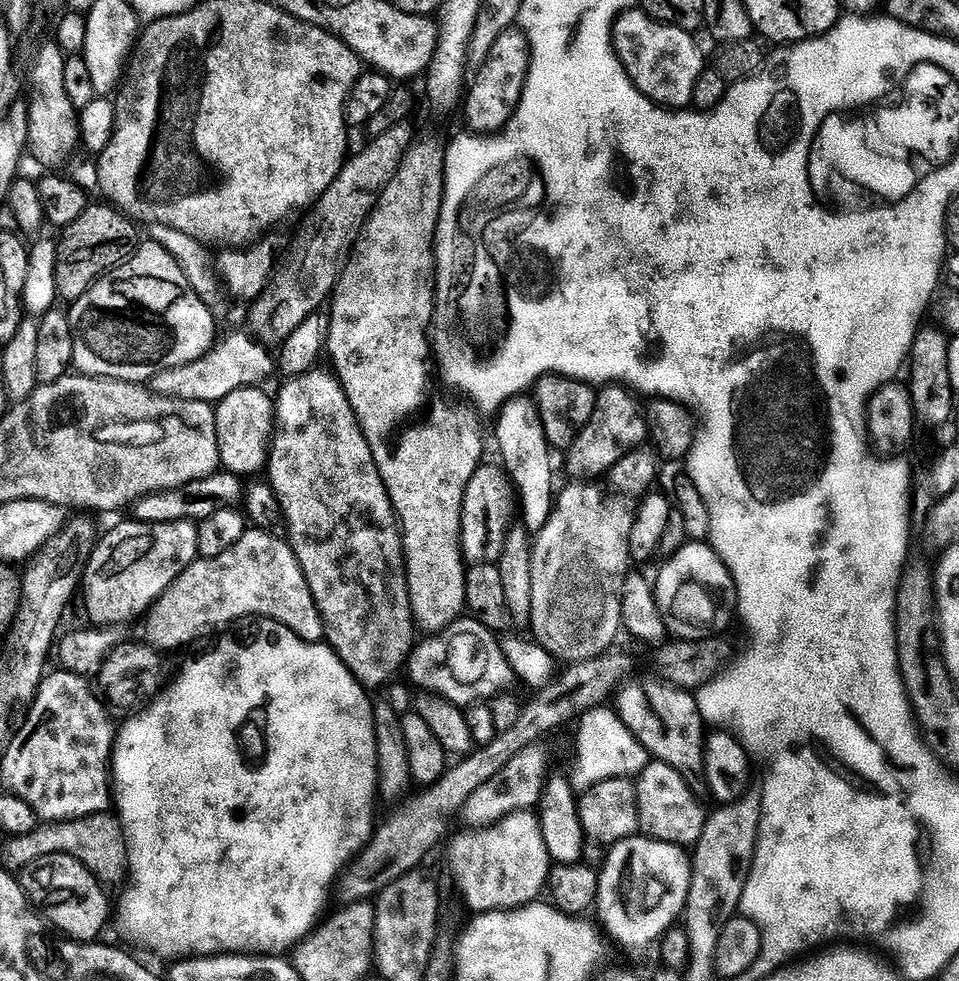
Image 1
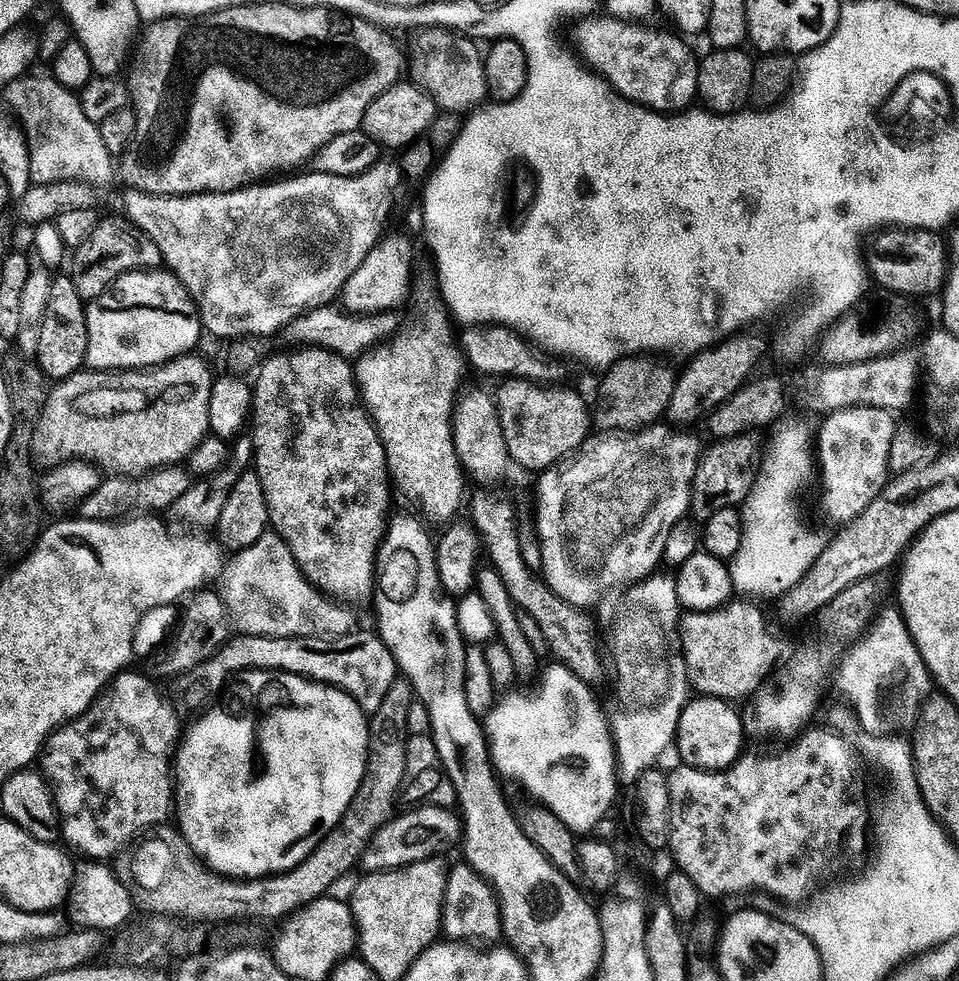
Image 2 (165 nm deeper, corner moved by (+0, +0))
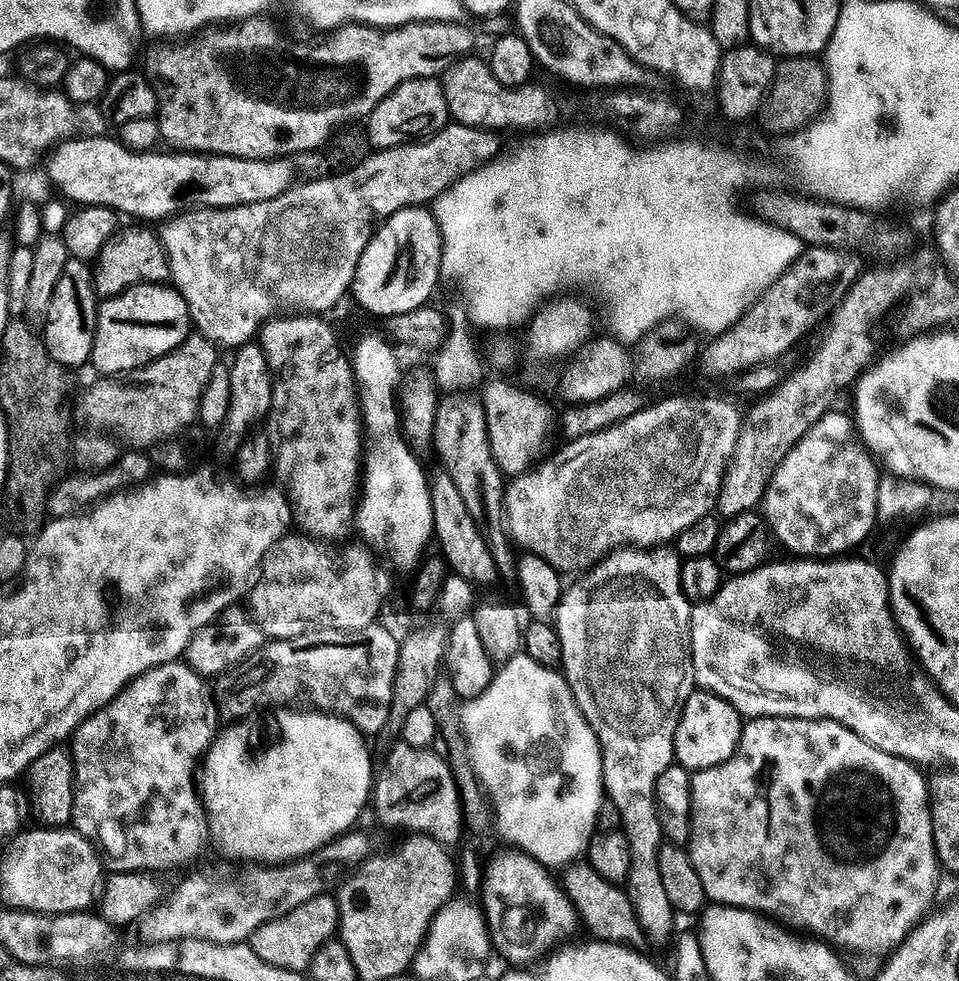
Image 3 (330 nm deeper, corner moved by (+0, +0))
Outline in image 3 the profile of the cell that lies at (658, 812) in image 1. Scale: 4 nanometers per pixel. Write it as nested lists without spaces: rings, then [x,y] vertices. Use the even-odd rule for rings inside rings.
[[[761,716],[749,719],[743,725],[740,745],[736,747],[736,753],[726,763],[708,768],[705,772],[697,772],[692,777],[690,855],[694,862],[694,870],[698,870],[698,878],[702,878],[702,886],[706,886],[706,894],[713,905],[743,908],[745,912],[763,914],[768,918],[779,918],[789,929],[811,934],[837,949],[845,948],[848,952],[861,952],[864,956],[888,958],[896,951],[893,944],[904,944],[906,938],[902,938],[904,922],[898,922],[896,914],[890,914],[892,908],[888,906],[888,902],[884,902],[884,896],[888,888],[892,888],[890,878],[894,874],[894,866],[898,868],[900,864],[898,860],[902,856],[908,856],[908,840],[922,838],[920,832],[924,832],[924,836],[926,832],[934,832],[930,784],[926,776],[924,780],[925,773],[913,761],[886,754],[870,746],[866,741],[860,744],[863,739],[856,740],[858,734],[848,736],[848,733],[850,733],[849,728],[835,724],[832,720],[794,720],[787,716]],[[816,752],[820,752],[824,760],[816,760]],[[768,759],[784,762],[785,768],[772,768],[774,764],[768,764]],[[764,828],[768,828],[768,832],[764,832]]]

